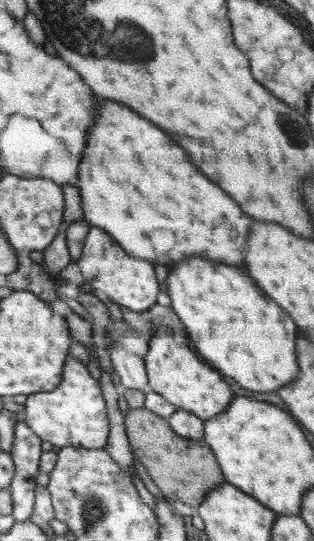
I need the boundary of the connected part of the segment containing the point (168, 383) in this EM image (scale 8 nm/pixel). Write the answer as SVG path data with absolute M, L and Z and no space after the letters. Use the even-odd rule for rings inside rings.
M166 325L156 327L143 359L147 372L143 392L157 392L176 405L176 408L190 411L204 421L222 413L234 398L218 371L206 366L206 362L202 364L202 360L190 347L174 342L172 329Z

